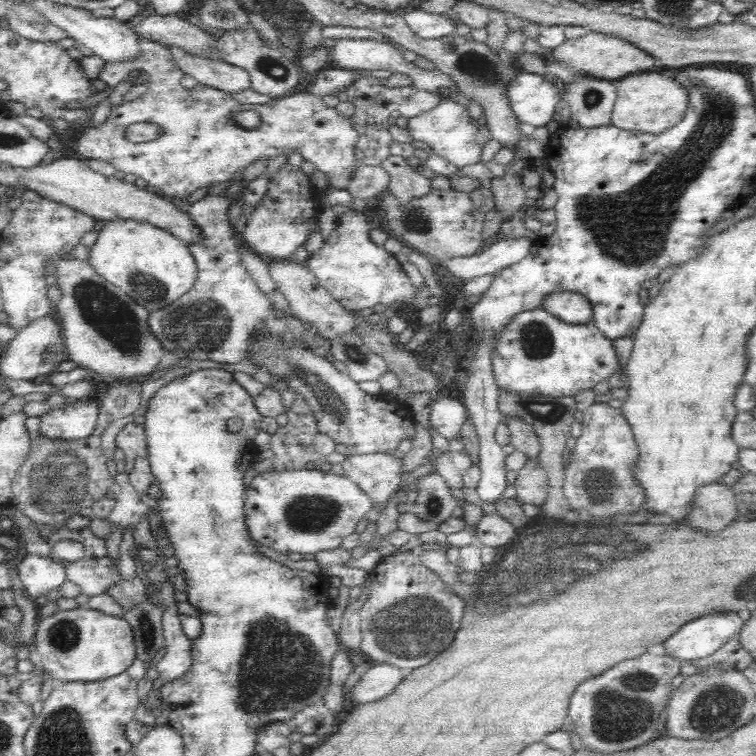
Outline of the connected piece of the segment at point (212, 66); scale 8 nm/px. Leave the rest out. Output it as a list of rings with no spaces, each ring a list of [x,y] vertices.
[[[170,46],[169,51],[181,71],[190,73],[200,85],[216,88],[230,95],[251,89],[250,77],[242,67],[197,57],[178,46]]]

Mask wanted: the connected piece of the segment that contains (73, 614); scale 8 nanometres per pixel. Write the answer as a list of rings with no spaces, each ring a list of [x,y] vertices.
[[[89,606],[59,609],[50,616],[40,617],[33,646],[47,676],[64,682],[89,683],[108,679],[124,672],[137,658],[134,633],[128,621]]]

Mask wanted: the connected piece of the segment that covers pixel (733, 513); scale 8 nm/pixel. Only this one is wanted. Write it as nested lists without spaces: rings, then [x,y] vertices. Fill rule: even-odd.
[[[723,482],[705,484],[699,488],[682,524],[718,532],[738,518],[738,506],[731,487]]]

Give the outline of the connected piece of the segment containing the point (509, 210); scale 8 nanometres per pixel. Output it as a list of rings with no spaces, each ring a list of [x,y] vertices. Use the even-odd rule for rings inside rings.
[[[507,174],[502,178],[491,180],[495,208],[501,212],[503,220],[510,220],[526,202],[526,193],[519,174]]]

